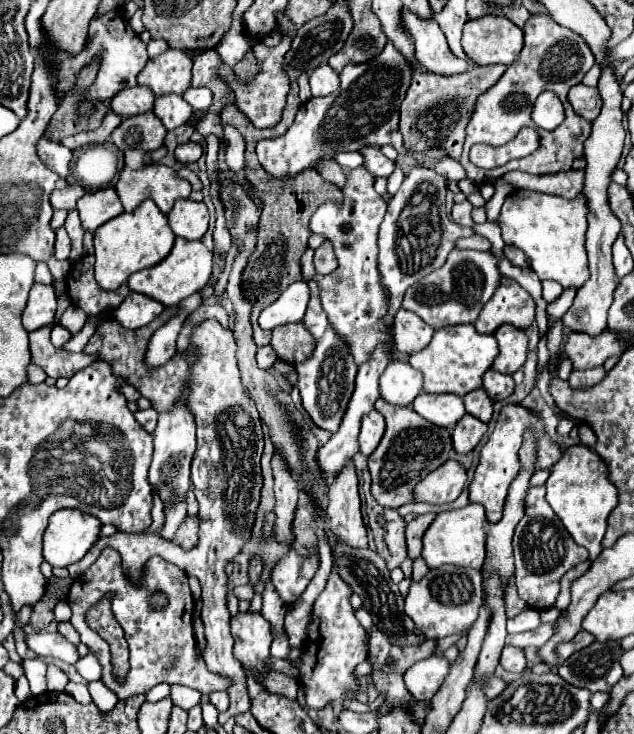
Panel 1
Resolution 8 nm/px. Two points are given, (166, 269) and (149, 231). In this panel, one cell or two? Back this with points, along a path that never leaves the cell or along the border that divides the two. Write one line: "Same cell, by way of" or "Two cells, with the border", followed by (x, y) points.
Two cells, with the border (127, 283), (129, 276), (132, 276), (135, 272), (152, 268), (159, 264), (161, 260), (164, 260), (173, 249), (176, 237)

